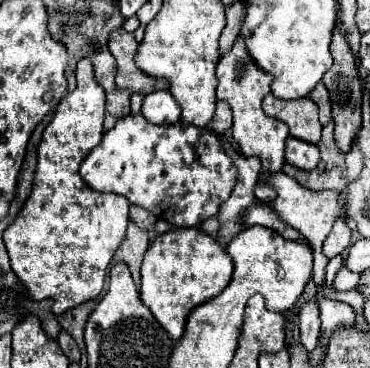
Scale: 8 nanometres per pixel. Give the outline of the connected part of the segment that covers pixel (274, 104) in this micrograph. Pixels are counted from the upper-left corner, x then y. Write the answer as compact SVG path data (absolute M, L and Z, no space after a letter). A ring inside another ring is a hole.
M273 94L263 98L263 110L267 116L277 118L289 126L293 138L317 144L321 138L321 122L317 116L317 106L309 98L281 100Z

